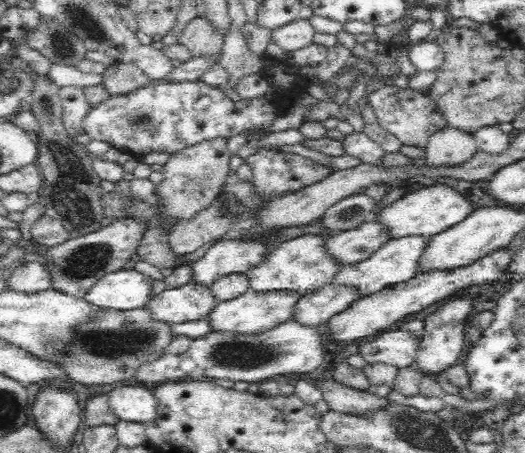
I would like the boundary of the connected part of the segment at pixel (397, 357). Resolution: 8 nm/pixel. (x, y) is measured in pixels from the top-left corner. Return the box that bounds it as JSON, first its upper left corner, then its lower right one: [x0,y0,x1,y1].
[359,330,418,369]

